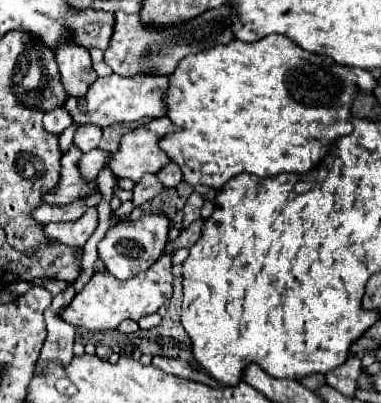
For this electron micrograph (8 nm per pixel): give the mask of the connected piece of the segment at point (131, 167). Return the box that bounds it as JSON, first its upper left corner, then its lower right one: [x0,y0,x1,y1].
[105,117,173,181]

